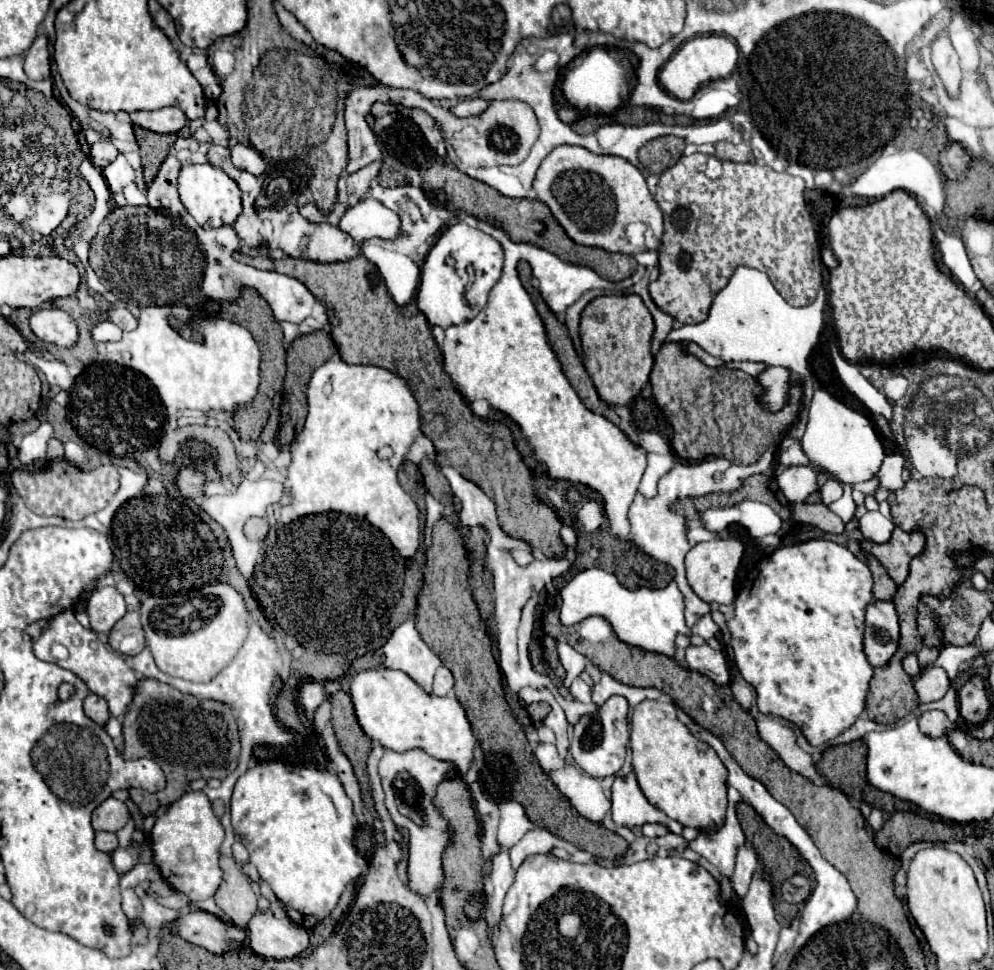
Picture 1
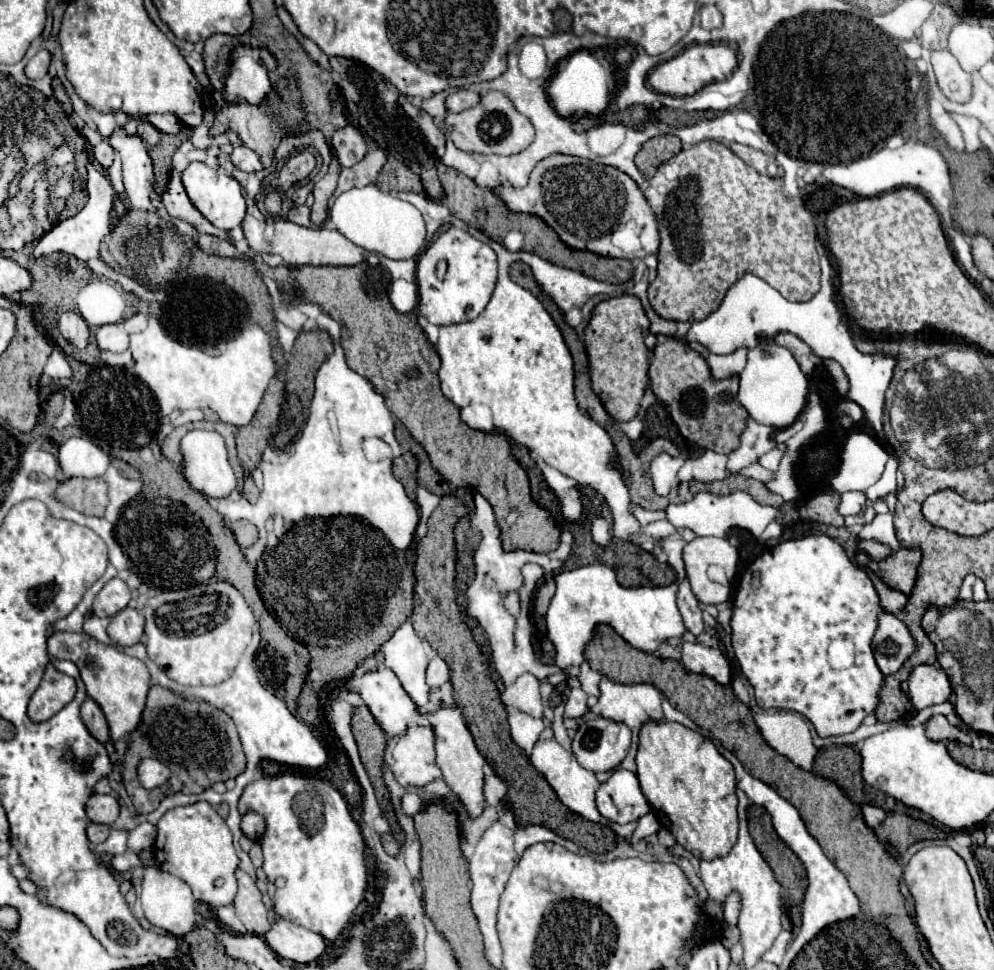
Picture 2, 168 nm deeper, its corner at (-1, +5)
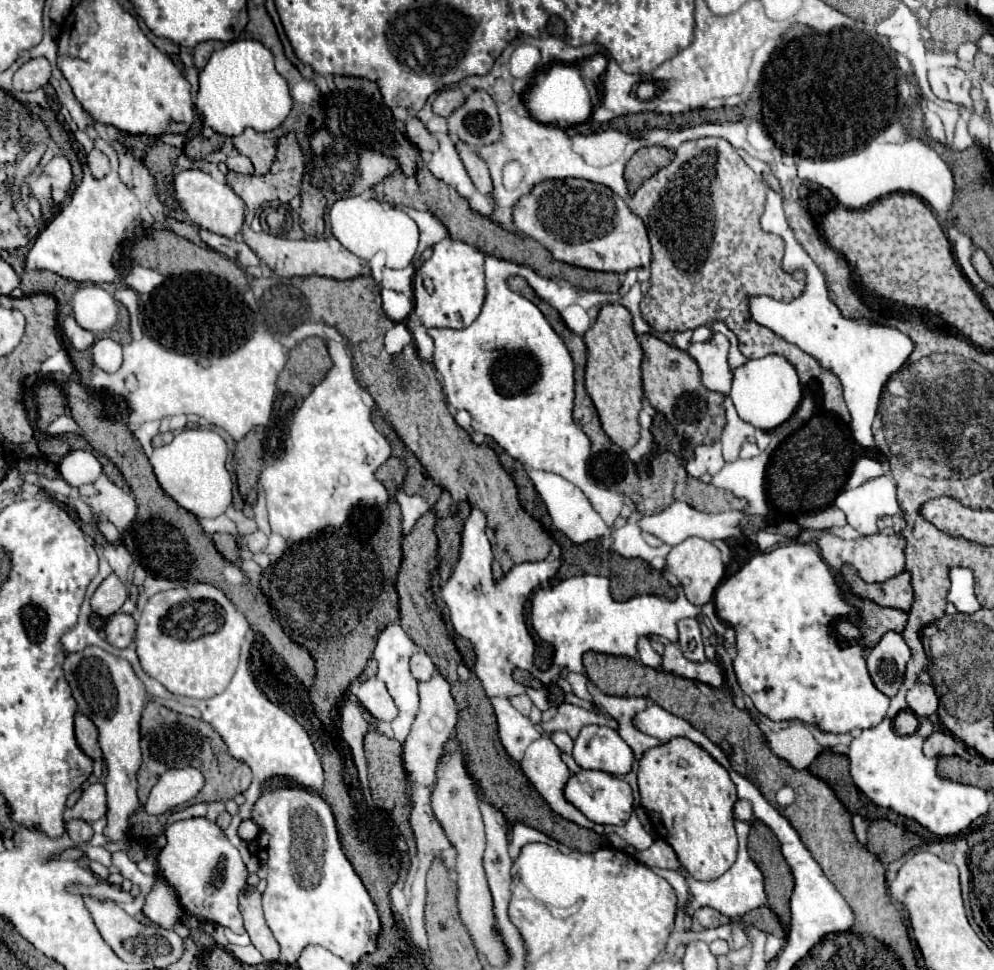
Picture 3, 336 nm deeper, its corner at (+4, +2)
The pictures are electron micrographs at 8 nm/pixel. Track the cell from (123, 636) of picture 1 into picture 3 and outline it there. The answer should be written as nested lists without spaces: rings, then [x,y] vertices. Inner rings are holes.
[[[113,614],[105,626],[107,642],[115,648],[127,648],[135,636],[135,620],[129,614]]]

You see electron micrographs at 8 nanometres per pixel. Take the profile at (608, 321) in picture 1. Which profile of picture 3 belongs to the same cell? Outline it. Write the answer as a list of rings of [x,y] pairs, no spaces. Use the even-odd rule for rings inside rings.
[[[607,304],[599,310],[595,324],[583,336],[587,344],[587,370],[585,384],[591,396],[605,434],[621,450],[631,450],[639,440],[639,412],[643,400],[641,388],[641,360],[643,350],[631,326],[631,314],[619,304]]]

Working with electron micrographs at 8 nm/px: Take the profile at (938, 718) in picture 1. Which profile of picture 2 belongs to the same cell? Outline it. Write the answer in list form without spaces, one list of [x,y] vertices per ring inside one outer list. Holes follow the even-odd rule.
[[[934,715],[934,717],[930,717],[930,721],[926,723],[926,735],[928,735],[932,741],[956,739],[956,741],[960,741],[960,743],[970,743],[968,735],[962,733],[960,729],[956,729],[954,725],[950,725],[944,715]]]

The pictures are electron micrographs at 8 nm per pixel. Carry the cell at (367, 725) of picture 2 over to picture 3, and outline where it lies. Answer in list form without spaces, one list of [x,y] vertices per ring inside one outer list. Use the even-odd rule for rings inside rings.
[[[377,730],[367,732],[367,736],[365,736],[365,756],[367,756],[367,766],[369,766],[369,788],[371,788],[373,800],[375,800],[377,806],[381,806],[383,810],[387,810],[391,814],[395,826],[405,836],[405,840],[411,848],[411,854],[415,854],[415,836],[413,836],[413,830],[409,826],[409,814],[411,814],[411,798],[407,798],[409,780],[407,780],[407,772],[403,768],[401,754],[403,754],[403,748],[397,740],[391,740]]]

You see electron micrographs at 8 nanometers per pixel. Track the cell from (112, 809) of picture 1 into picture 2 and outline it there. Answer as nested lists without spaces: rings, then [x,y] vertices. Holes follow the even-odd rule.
[[[94,793],[86,803],[86,815],[92,823],[112,825],[120,815],[120,805],[114,795],[98,795]]]

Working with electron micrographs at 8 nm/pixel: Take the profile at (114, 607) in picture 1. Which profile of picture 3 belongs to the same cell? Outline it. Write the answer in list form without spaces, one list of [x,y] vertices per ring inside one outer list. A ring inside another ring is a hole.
[[[109,574],[91,596],[91,608],[101,618],[109,618],[115,612],[119,612],[125,600],[127,600],[127,590],[123,582],[115,574]]]

